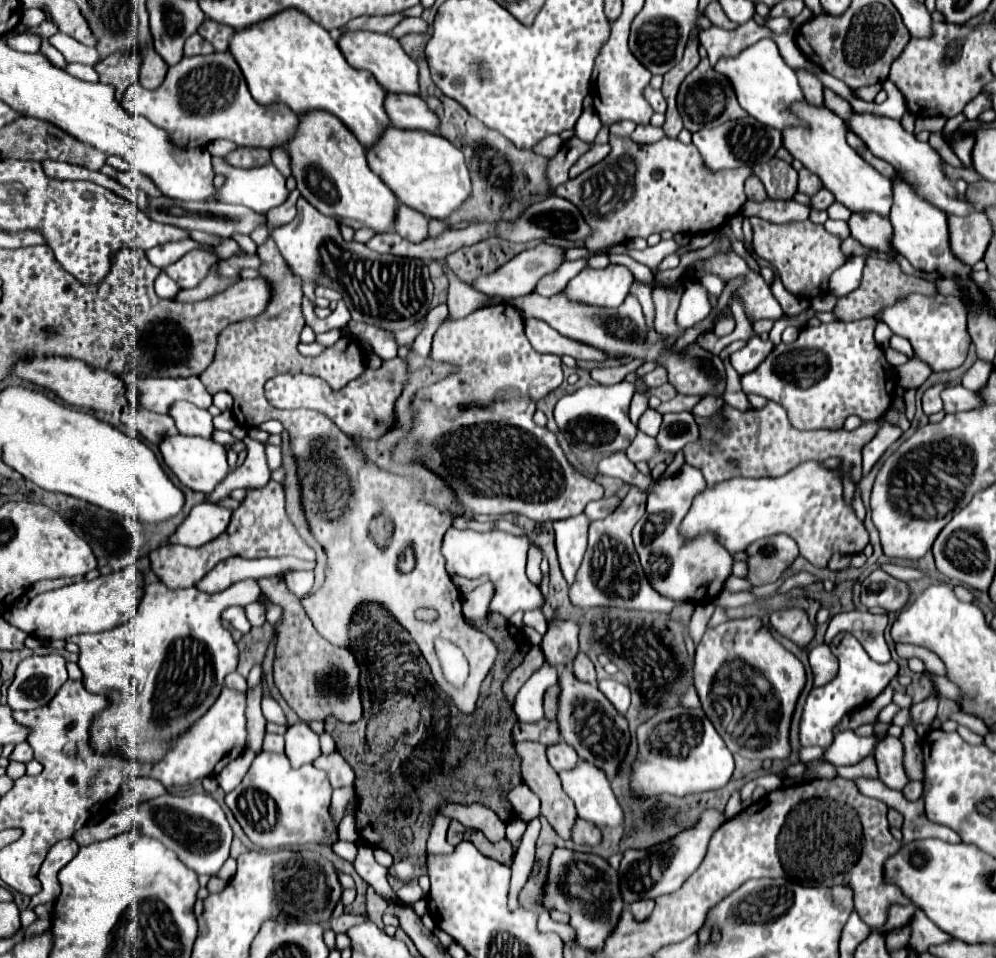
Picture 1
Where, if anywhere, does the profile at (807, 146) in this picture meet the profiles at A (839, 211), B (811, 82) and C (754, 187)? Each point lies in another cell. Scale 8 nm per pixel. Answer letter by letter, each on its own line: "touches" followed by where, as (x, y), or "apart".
A: touches (844, 205)
B: touches (814, 105)
C: apart

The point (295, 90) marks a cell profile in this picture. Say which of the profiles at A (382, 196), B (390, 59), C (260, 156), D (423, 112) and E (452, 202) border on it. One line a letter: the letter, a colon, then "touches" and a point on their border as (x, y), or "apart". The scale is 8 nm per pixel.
A: touches (341, 121)
B: touches (357, 68)
C: apart
D: touches (386, 109)
E: touches (380, 139)

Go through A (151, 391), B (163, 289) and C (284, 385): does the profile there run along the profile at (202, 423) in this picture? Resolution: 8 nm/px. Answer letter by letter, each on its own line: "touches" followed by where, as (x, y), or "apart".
A: touches (187, 402)
B: apart
C: apart

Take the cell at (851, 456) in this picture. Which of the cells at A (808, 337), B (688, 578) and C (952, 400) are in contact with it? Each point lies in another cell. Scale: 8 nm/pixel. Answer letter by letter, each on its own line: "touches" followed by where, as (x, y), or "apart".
A: touches (797, 426)
B: touches (699, 471)
C: apart

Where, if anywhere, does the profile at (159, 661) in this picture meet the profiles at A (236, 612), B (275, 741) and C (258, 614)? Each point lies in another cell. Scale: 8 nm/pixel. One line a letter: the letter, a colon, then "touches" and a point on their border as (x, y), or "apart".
A: touches (229, 607)
B: apart
C: touches (251, 602)

